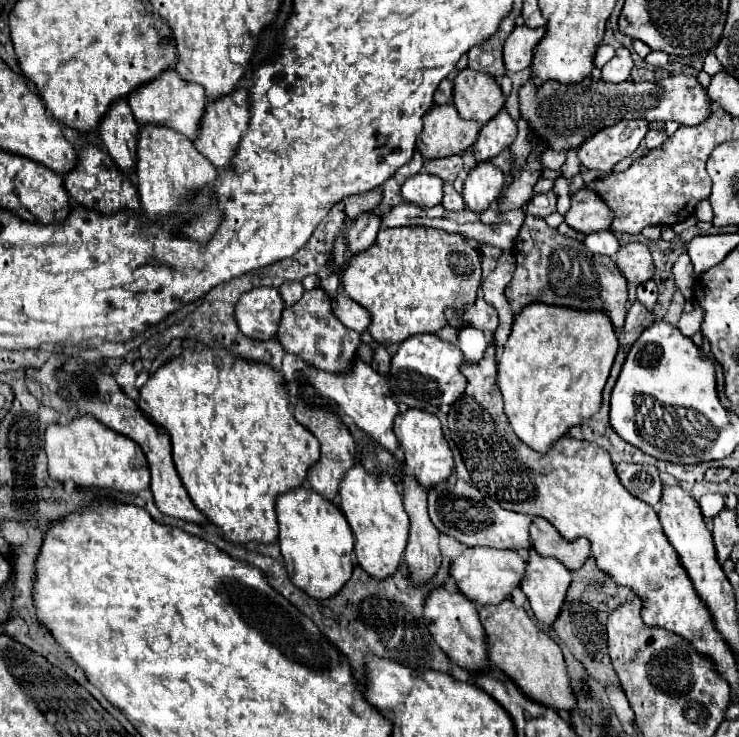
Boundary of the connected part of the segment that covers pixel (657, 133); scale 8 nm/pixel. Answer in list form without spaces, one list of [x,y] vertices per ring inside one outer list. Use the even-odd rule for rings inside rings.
[[[650,129],[650,131],[646,133],[646,137],[644,137],[644,143],[646,143],[648,149],[656,149],[656,147],[660,147],[666,139],[668,139],[668,135],[666,135],[664,129]]]

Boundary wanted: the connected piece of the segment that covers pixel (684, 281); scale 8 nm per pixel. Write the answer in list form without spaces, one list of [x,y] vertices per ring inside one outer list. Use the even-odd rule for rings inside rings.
[[[680,253],[678,255],[672,273],[674,273],[676,285],[684,293],[684,297],[692,297],[692,291],[694,291],[694,275],[692,275],[692,261],[690,261],[688,253]]]

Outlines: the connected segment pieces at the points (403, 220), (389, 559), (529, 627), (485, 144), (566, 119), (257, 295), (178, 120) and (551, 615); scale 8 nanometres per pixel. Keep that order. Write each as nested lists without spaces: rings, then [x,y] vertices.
[[[402,203],[402,205],[396,205],[392,207],[386,215],[384,215],[384,223],[382,227],[398,227],[398,225],[420,225],[420,227],[436,227],[436,229],[444,229],[448,233],[462,233],[466,239],[470,241],[476,241],[476,243],[488,243],[488,245],[494,245],[498,249],[514,249],[516,245],[516,239],[518,239],[518,231],[524,223],[524,213],[522,211],[498,211],[496,205],[490,207],[490,211],[484,211],[484,213],[478,213],[474,215],[472,211],[468,209],[462,209],[460,213],[450,213],[450,211],[444,211],[444,207],[436,205],[432,209],[420,209],[416,205],[410,205],[410,203]]]
[[[360,463],[354,465],[340,485],[340,509],[344,511],[352,533],[358,565],[376,579],[386,579],[402,565],[402,555],[408,541],[408,515],[402,505],[402,493],[390,475],[370,475]]]
[[[510,599],[502,601],[500,605],[486,605],[480,611],[480,621],[490,641],[490,661],[508,679],[512,679],[528,699],[566,713],[570,713],[576,707],[576,699],[570,687],[560,647],[528,617],[528,613],[522,607],[516,607]]]
[[[502,109],[486,127],[482,127],[478,141],[474,145],[474,157],[478,163],[484,163],[496,155],[500,155],[506,147],[510,147],[516,139],[516,123],[508,115],[506,109]]]
[[[670,75],[654,83],[606,83],[604,79],[582,79],[582,83],[562,85],[548,81],[536,85],[530,77],[518,91],[520,117],[526,119],[530,131],[552,151],[578,149],[590,135],[602,127],[614,125],[618,119],[646,119],[648,123],[678,121],[680,125],[698,125],[708,117],[708,95],[692,75]]]
[[[258,287],[240,297],[236,305],[236,321],[244,335],[252,339],[272,339],[280,325],[284,301],[274,287]]]
[[[170,69],[170,71],[162,73],[158,79],[150,81],[140,91],[134,91],[128,97],[128,105],[140,125],[164,125],[164,127],[170,127],[170,129],[190,137],[192,141],[196,141],[200,121],[206,111],[206,95],[204,95],[202,85],[182,83],[178,73],[174,69]]]
[[[530,549],[530,553],[532,559],[526,567],[522,591],[526,593],[536,619],[544,627],[552,627],[566,599],[570,571],[562,563],[558,563],[558,559],[540,557],[534,549]]]

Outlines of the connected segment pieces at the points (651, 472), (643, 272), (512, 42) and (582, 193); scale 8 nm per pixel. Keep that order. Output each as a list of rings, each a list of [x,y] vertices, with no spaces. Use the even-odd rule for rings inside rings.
[[[618,463],[616,465],[618,477],[622,485],[638,499],[646,501],[648,505],[658,505],[662,495],[662,481],[658,477],[658,469],[654,465],[644,463]]]
[[[642,243],[622,245],[612,259],[628,283],[640,285],[654,277],[652,255],[650,255],[648,247]]]
[[[526,25],[516,27],[504,43],[504,65],[508,71],[524,71],[532,65],[534,47],[546,35],[546,27],[530,29]]]
[[[580,189],[576,195],[572,195],[572,207],[564,219],[578,233],[590,235],[594,231],[610,229],[614,215],[594,191]]]

